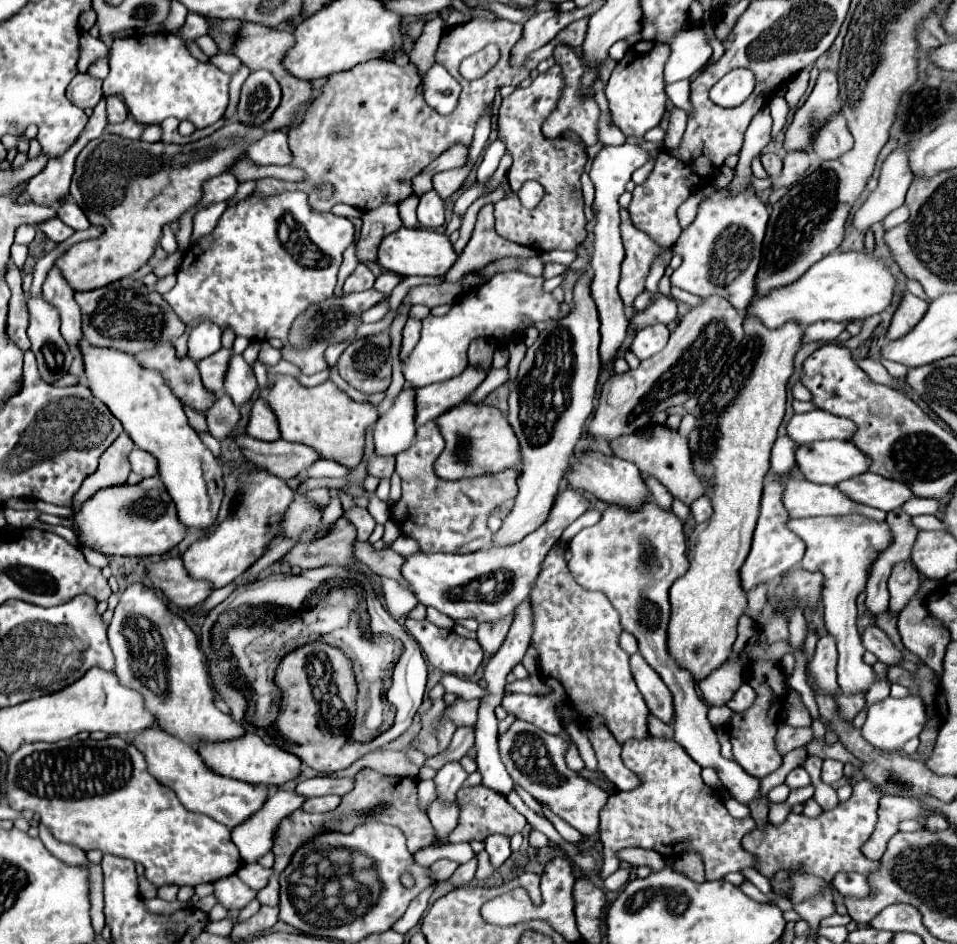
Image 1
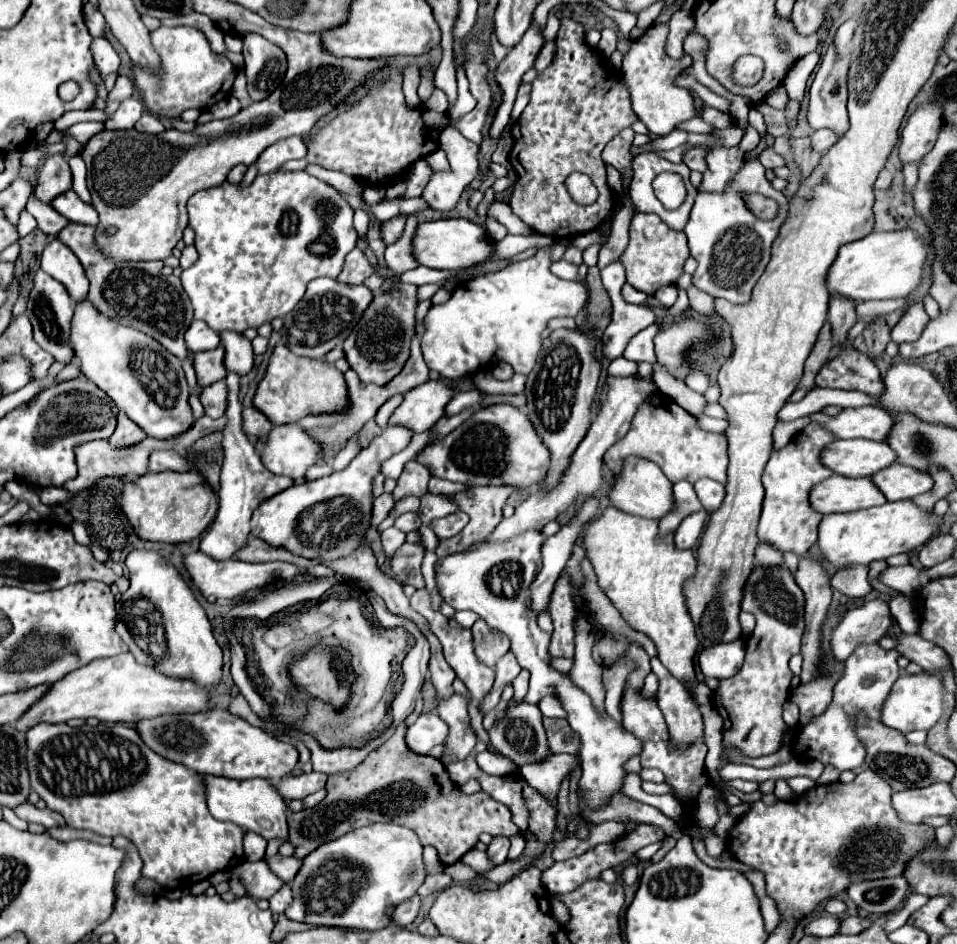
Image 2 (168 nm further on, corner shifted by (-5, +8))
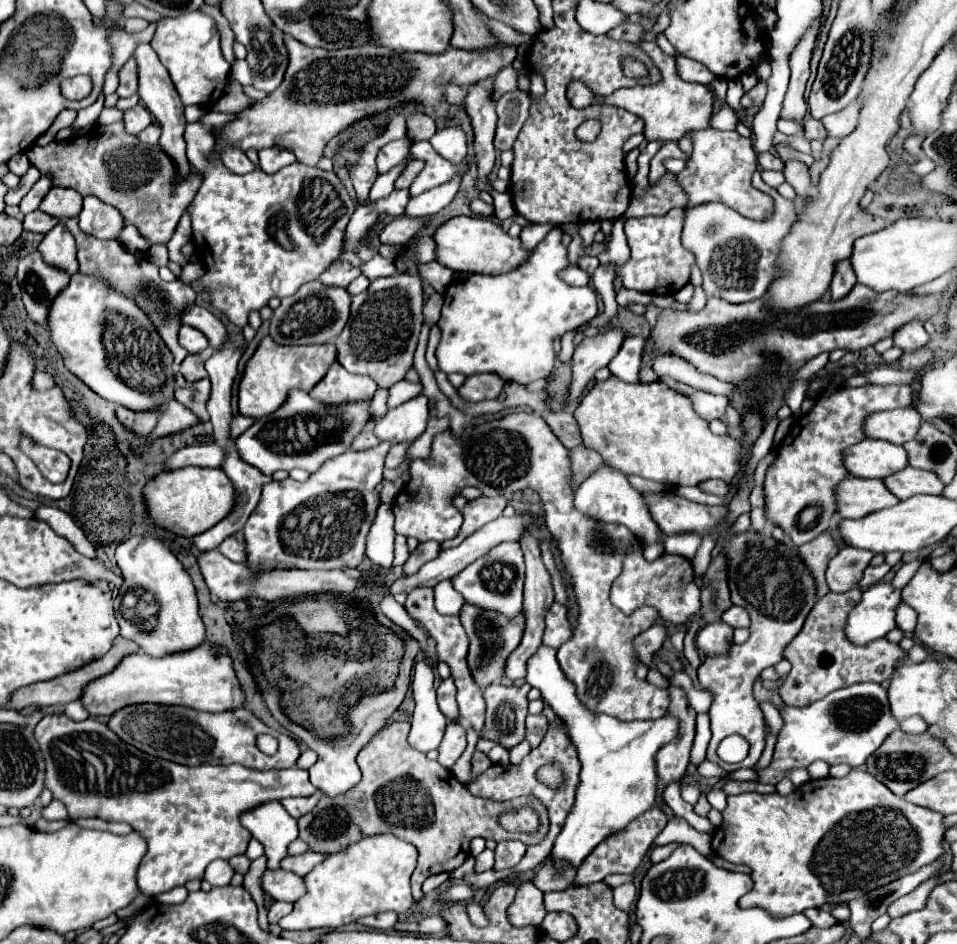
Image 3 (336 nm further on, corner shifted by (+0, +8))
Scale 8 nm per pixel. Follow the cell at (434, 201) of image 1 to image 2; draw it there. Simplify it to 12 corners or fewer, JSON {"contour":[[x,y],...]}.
{"contour":[[448,127],[440,135],[452,171],[434,173],[422,197],[452,211],[478,173],[478,145]]}

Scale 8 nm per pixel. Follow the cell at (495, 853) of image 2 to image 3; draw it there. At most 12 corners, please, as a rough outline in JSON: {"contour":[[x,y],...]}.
{"contour":[[493,851],[475,857],[475,871],[493,869]]}

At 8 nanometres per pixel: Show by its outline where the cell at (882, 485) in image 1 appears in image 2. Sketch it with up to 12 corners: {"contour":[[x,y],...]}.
{"contour":[[892,463],[870,477],[888,501],[932,489],[928,473]]}

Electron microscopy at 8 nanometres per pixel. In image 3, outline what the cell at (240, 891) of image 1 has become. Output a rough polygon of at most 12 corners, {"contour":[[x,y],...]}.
{"contour":[[265,871],[263,889],[275,901],[295,903],[307,887],[289,871]]}

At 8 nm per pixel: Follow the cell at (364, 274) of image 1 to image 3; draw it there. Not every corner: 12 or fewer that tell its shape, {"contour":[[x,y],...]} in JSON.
{"contour":[[335,261],[321,275],[323,285],[347,287],[359,275],[347,261]]}

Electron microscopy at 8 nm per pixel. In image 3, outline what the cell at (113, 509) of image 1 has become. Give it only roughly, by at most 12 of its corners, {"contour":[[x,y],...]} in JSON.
{"contour":[[221,467],[149,481],[153,521],[195,537],[227,517],[235,489]]}

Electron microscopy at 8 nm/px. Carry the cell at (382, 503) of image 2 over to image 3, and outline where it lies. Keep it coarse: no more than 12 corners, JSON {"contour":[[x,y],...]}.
{"contour":[[383,480],[381,503],[391,504],[399,490],[391,481]]}

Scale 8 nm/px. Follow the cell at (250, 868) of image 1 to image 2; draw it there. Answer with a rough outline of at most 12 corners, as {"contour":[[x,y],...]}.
{"contour":[[266,857],[268,867],[282,881],[292,881],[300,869],[300,859]]}

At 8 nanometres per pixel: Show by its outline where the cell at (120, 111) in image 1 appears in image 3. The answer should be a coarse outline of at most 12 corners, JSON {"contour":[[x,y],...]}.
{"contour":[[139,103],[125,111],[127,133],[137,135],[153,123]]}

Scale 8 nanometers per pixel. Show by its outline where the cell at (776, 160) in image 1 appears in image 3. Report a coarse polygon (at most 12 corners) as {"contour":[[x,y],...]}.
{"contour":[[759,153],[763,169],[783,169],[783,161],[773,153]]}

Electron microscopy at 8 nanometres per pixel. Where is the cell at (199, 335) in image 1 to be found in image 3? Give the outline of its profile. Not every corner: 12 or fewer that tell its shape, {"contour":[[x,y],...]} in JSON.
{"contour":[[187,325],[179,329],[179,343],[189,353],[209,345],[207,337]]}

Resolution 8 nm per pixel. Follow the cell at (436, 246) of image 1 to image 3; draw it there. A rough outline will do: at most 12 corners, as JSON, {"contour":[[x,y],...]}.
{"contour":[[481,217],[439,227],[437,261],[501,275],[529,257],[519,237]]}

